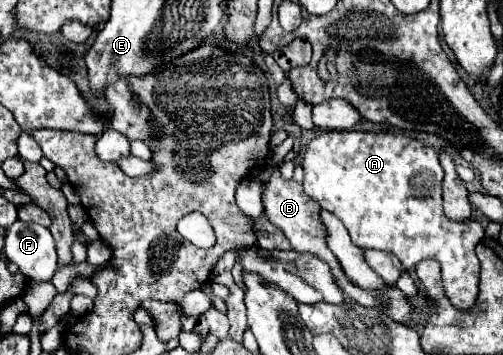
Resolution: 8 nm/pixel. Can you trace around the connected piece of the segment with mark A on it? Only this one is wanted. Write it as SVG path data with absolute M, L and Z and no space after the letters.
M322 131L320 135L316 135L306 151L304 151L304 161L302 161L302 167L304 167L304 191L308 193L310 199L316 199L316 203L320 203L322 209L328 209L330 213L334 213L342 223L344 227L348 229L352 241L362 247L362 249L380 249L380 251L388 251L392 255L396 255L402 265L410 271L414 269L416 263L420 263L422 259L436 259L441 266L442 281L444 289L446 289L446 295L448 299L460 307L460 309L468 309L474 305L474 299L476 299L476 289L478 289L478 283L480 279L480 262L476 256L476 246L484 239L485 230L478 221L464 221L464 223L456 223L456 221L448 221L448 217L444 215L444 209L442 209L442 177L444 177L444 171L440 167L440 161L438 161L438 153L434 151L434 147L428 147L424 145L422 141L410 137L410 135L404 135L404 133L368 133L368 131Z

